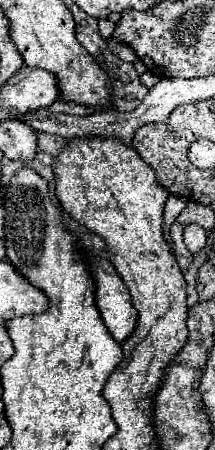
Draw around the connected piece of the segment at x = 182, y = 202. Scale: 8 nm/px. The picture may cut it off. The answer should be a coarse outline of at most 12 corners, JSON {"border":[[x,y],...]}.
{"border":[[171,194],[164,210],[164,237],[172,252],[170,227],[185,208],[187,200]]}

